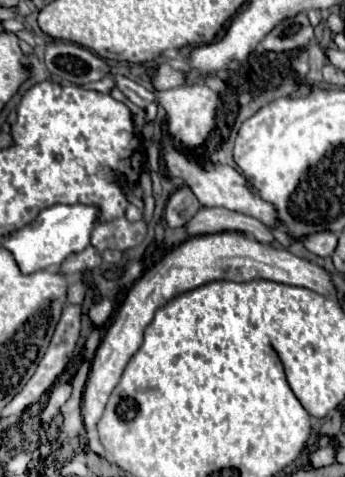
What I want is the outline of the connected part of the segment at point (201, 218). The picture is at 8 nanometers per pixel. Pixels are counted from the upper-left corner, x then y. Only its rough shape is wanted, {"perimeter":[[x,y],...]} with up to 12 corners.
{"perimeter":[[201,207],[185,225],[189,237],[237,231],[275,243],[257,219],[217,207]]}

